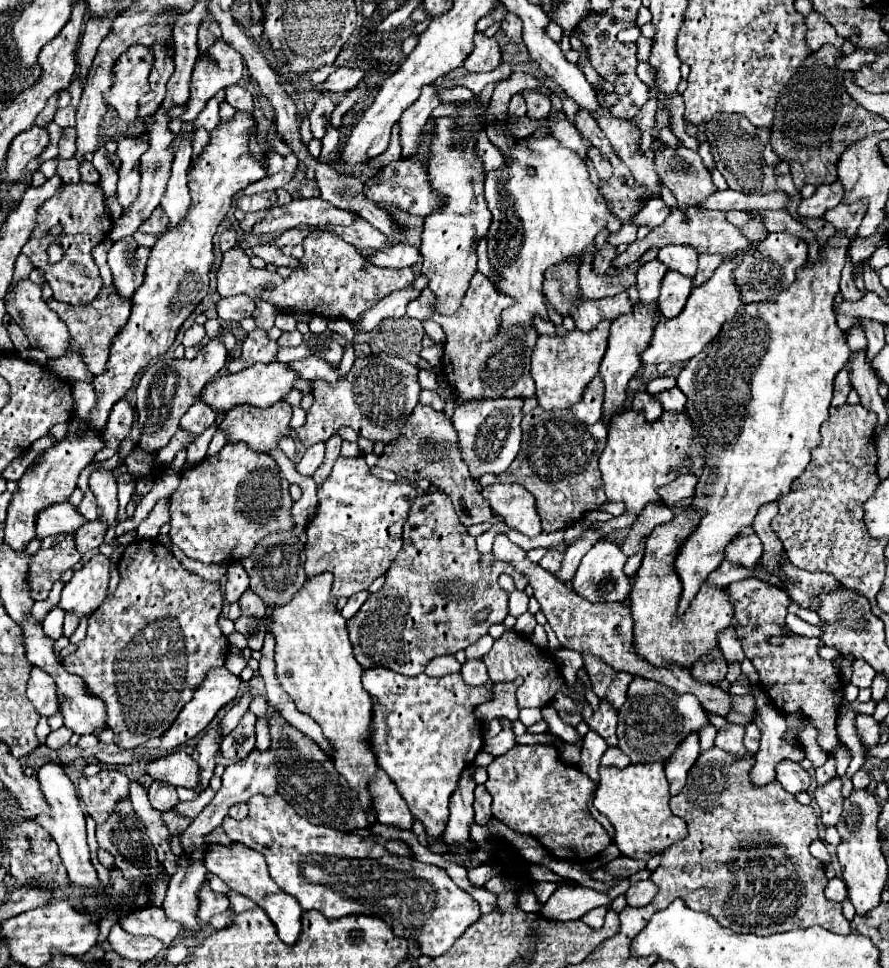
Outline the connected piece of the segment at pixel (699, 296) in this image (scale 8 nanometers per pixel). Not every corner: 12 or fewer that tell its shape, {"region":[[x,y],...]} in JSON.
{"region":[[737,257],[655,327],[643,365],[689,361],[735,317]]}

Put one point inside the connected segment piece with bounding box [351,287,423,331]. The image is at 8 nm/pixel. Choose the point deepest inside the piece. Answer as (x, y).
(394, 305)

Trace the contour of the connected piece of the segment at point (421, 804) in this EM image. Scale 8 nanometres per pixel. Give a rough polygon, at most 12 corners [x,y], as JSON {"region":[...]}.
{"region":[[363,669],[369,743],[425,833],[443,837],[483,745],[485,685]]}

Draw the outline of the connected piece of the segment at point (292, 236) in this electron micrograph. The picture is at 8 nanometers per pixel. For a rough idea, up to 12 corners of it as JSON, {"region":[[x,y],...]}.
{"region":[[291,229],[285,231],[279,239],[273,241],[277,247],[299,245],[311,231],[309,229]]}

